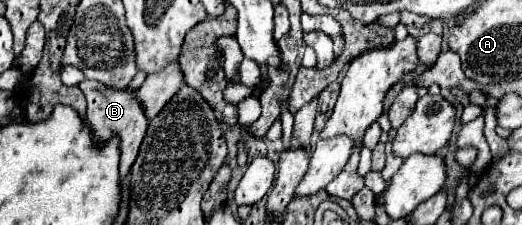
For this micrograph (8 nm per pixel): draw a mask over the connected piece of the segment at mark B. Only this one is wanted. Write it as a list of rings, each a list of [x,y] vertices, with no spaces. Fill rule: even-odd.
[[[91,79],[81,81],[79,87],[87,99],[87,119],[89,119],[89,125],[93,127],[95,139],[105,141],[105,139],[109,139],[111,133],[117,133],[121,137],[121,161],[123,161],[121,163],[121,177],[125,177],[137,157],[139,145],[141,145],[145,131],[149,127],[149,119],[145,115],[145,109],[141,107],[141,103],[137,101],[137,95],[135,95],[137,89],[125,87],[123,91],[117,91],[115,87],[105,87],[105,85],[99,85],[97,81],[91,81]],[[125,133],[127,133],[127,137],[125,137]]]

